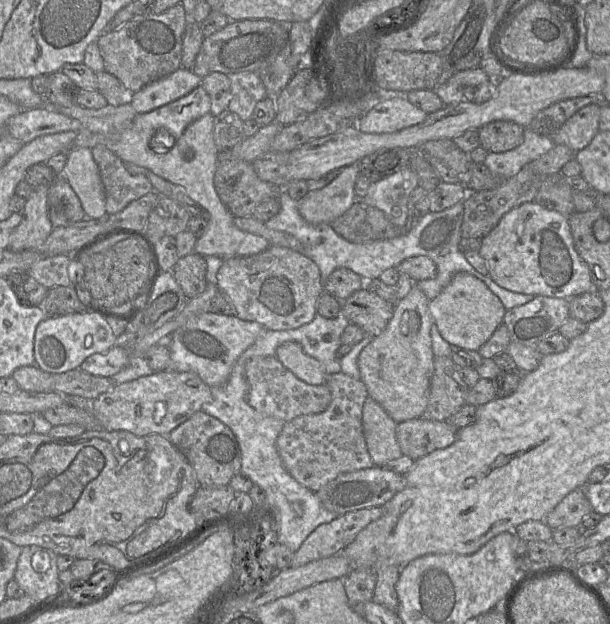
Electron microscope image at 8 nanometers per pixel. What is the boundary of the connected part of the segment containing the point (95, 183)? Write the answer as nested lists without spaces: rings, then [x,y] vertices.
[[[91,148],[71,149],[59,178],[66,180],[73,188],[87,218],[99,220],[107,215],[105,192]]]

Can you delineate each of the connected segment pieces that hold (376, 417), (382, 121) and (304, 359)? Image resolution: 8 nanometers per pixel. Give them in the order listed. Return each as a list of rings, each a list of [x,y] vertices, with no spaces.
[[[370,396],[363,406],[362,427],[367,450],[374,466],[384,467],[389,461],[402,456],[396,438],[397,423]]]
[[[383,96],[358,123],[363,133],[394,133],[424,122],[428,114],[406,99]]]
[[[285,342],[277,350],[275,357],[298,379],[310,385],[326,384],[328,375],[324,366],[307,355],[296,342]]]

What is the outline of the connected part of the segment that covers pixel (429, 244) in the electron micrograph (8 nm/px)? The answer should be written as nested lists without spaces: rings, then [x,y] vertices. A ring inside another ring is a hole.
[[[282,191],[278,197],[280,211],[264,225],[270,229],[287,233],[303,245],[303,255],[311,259],[318,266],[322,282],[338,268],[347,268],[361,276],[365,283],[378,279],[389,268],[396,268],[406,259],[426,256],[437,266],[437,276],[434,279],[420,280],[416,286],[425,294],[429,301],[436,298],[450,283],[458,272],[468,273],[478,279],[483,276],[483,282],[501,300],[506,310],[523,305],[534,297],[506,290],[496,284],[489,275],[479,273],[465,258],[459,249],[462,239],[461,226],[463,222],[463,203],[459,202],[451,208],[440,212],[426,213],[418,223],[405,235],[388,240],[377,240],[367,243],[352,243],[338,235],[330,225],[313,225],[306,222],[299,213],[297,201]]]

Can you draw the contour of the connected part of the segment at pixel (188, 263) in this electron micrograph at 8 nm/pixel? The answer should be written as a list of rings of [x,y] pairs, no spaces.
[[[196,252],[180,258],[169,272],[189,300],[200,296],[207,289],[207,262],[204,256]]]

